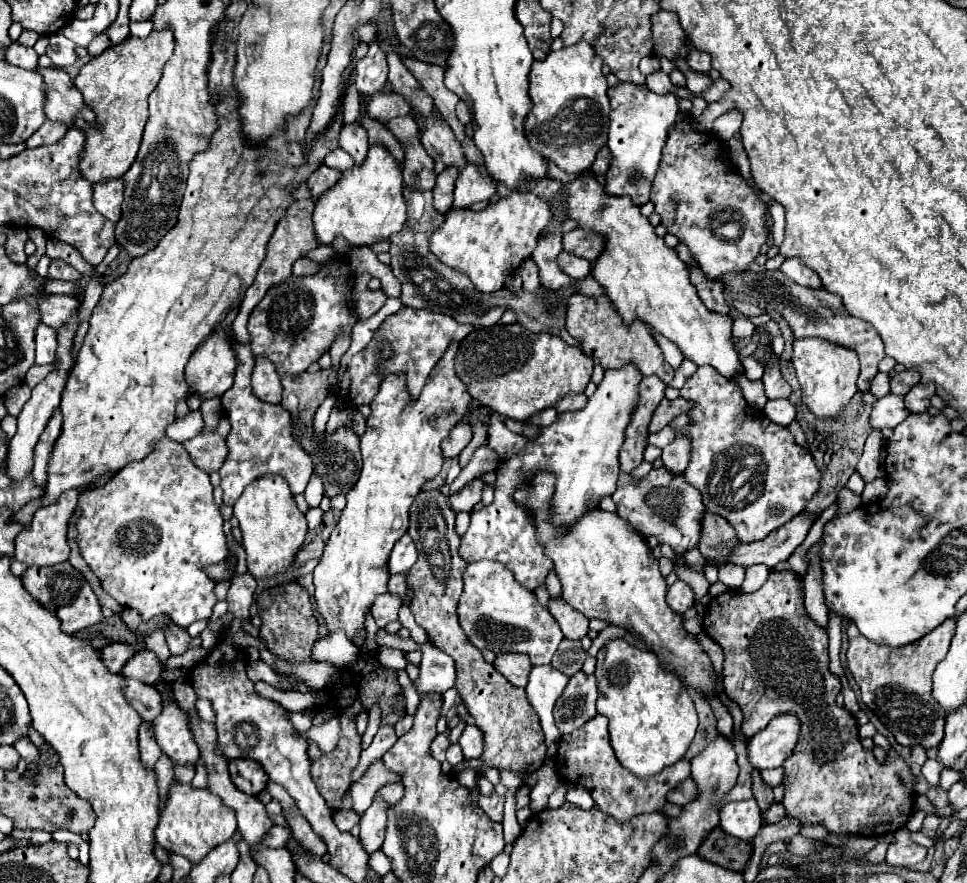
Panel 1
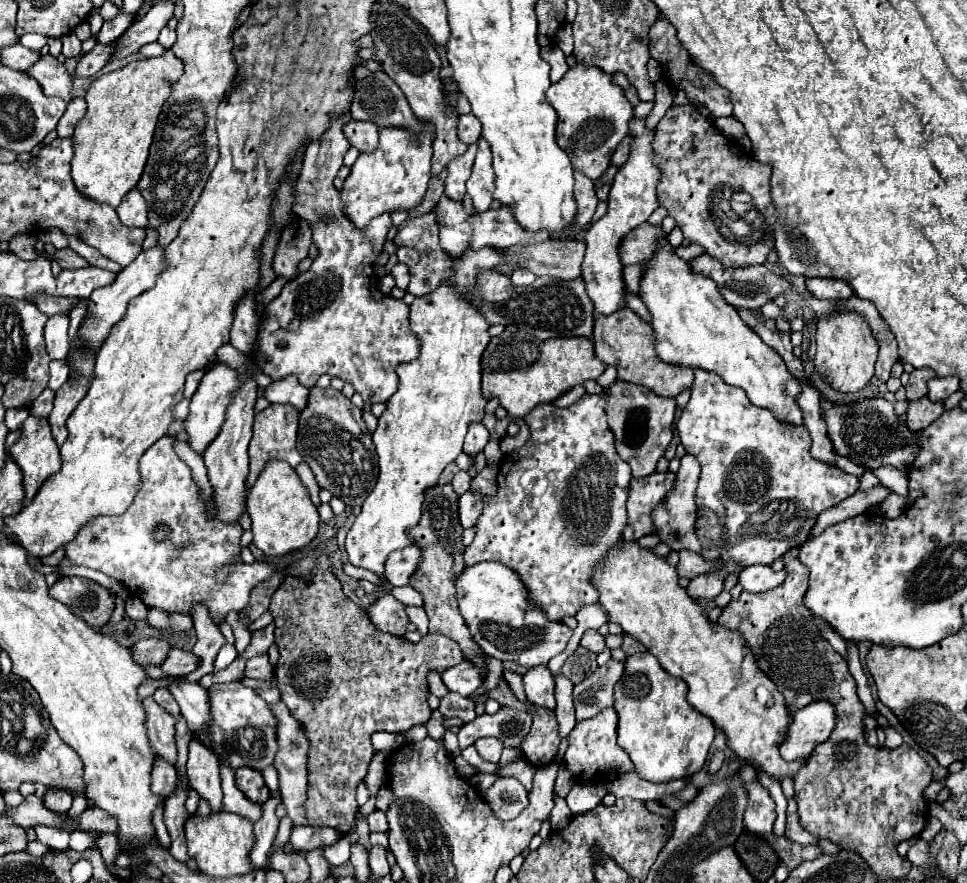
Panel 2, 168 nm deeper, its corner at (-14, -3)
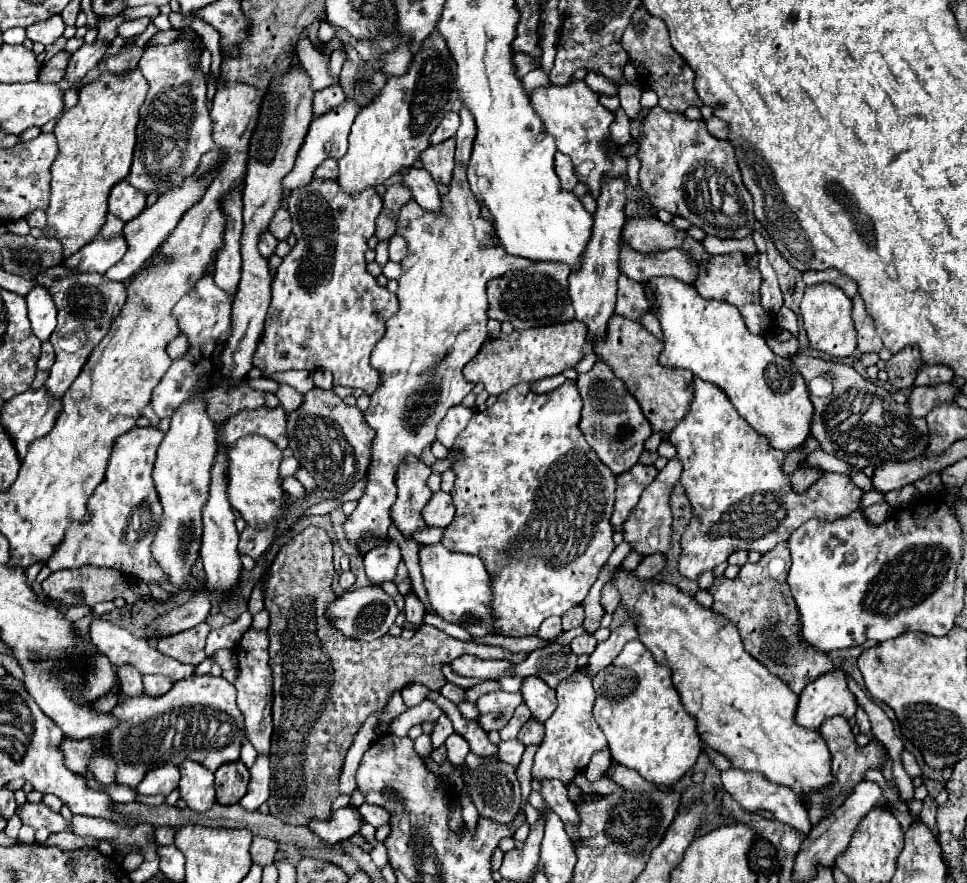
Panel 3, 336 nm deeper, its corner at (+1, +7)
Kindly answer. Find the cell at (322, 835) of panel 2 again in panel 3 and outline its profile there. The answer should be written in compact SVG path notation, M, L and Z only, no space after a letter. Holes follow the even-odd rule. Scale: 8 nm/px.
M343 807L333 811L333 815L327 821L309 821L307 827L327 845L337 845L339 841L359 833L359 825L361 815L355 813L351 807Z

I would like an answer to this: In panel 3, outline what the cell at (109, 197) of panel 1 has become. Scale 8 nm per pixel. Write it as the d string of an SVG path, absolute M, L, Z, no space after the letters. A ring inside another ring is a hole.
M119 181L109 193L109 213L123 221L135 219L143 211L143 207L145 193L131 187L129 181Z

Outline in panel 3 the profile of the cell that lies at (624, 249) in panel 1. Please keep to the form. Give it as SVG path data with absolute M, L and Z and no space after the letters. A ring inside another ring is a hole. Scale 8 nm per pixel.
M651 277L645 281L645 289L651 295L651 311L655 313L661 329L663 329L663 351L659 355L659 363L665 367L683 367L701 377L703 381L715 383L721 387L731 399L737 413L761 435L765 435L775 449L791 451L801 447L809 435L809 425L813 417L813 405L809 401L809 393L803 377L797 369L791 369L791 363L779 355L775 355L767 341L761 335L753 335L739 311L725 301L709 301L703 299L693 285L685 285L673 277Z

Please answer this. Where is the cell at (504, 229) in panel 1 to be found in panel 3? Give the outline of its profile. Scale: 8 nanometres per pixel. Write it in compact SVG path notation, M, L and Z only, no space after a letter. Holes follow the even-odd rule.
M407 169L403 177L403 185L407 185L415 197L415 201L429 213L441 213L441 195L433 177L425 169Z

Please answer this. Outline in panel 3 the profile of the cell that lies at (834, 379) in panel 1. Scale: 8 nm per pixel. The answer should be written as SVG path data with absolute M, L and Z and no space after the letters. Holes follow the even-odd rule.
M813 285L807 287L805 297L801 301L801 317L803 327L807 331L809 347L821 353L829 353L835 357L849 357L857 349L857 331L851 317L851 299L835 285Z

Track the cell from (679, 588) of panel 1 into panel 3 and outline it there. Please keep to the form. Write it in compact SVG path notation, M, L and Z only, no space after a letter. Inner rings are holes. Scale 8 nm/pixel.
M693 377L691 407L681 423L677 423L677 427L669 433L669 443L677 449L677 455L683 461L679 483L683 485L693 505L693 519L681 537L683 555L679 559L679 573L687 579L699 579L699 575L703 575L705 571L713 571L713 567L727 561L727 557L739 549L767 553L777 543L787 541L787 537L811 517L833 521L859 509L863 489L853 485L851 479L841 473L825 471L821 479L807 491L795 493L791 487L791 475L783 471L785 451L773 449L769 441L765 441L765 437L761 437L749 423L745 423L745 419L733 409L733 405L729 405L729 397L725 397L721 389L709 385L707 381L697 381L697 377Z

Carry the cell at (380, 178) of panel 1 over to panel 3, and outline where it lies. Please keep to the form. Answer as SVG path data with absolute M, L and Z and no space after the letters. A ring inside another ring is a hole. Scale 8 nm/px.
M441 35L427 37L415 53L413 65L401 77L389 77L381 93L359 111L349 135L349 149L339 159L337 183L341 191L357 195L367 187L383 185L395 173L409 169L429 147L429 137L443 115L457 101L455 63Z

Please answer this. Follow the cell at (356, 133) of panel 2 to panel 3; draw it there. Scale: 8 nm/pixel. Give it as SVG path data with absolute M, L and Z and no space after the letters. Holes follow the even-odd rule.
M331 85L323 91L319 91L313 99L313 115L319 117L323 115L325 111L329 113L329 109L335 109L337 105L343 105L345 103L345 93L341 91L339 85Z

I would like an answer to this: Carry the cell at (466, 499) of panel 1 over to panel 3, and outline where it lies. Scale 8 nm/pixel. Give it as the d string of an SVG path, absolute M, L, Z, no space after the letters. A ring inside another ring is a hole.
M437 491L433 493L429 505L423 509L423 519L429 527L447 527L453 521L455 505L449 493Z

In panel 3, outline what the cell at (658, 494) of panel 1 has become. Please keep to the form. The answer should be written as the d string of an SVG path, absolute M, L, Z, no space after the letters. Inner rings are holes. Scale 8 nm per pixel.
M633 465L627 473L617 475L617 499L615 499L615 509L613 509L613 517L611 517L611 525L613 527L621 527L631 509L637 505L643 489L655 479L657 469L655 465Z

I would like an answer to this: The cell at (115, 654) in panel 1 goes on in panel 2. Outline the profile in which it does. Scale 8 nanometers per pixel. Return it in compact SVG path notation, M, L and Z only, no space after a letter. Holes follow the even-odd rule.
M142 639L138 641L132 651L136 653L134 659L136 663L144 665L146 661L150 663L162 663L166 657L168 657L168 651L170 651L170 641L168 639Z

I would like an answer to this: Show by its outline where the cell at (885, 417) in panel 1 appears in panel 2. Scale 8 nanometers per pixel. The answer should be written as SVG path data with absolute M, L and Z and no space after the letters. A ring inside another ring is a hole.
M928 397L912 401L906 415L908 415L908 427L912 427L914 431L922 431L926 429L930 423L934 423L940 415L944 413L944 403L938 401L930 401Z

